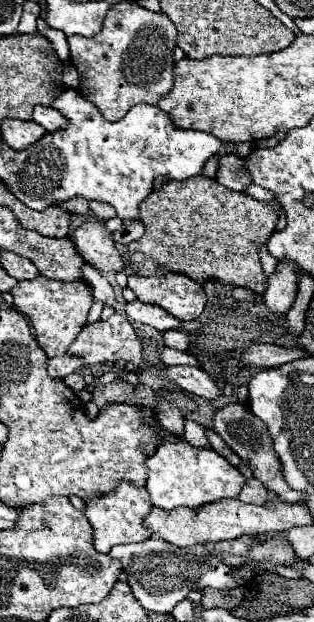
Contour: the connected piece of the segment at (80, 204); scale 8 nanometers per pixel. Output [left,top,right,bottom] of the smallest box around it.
[65,199,89,215]

